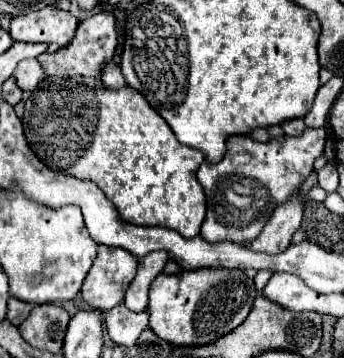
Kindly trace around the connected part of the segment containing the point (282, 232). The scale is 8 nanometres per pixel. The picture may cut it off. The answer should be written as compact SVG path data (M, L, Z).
M297 198L289 200L285 206L273 212L273 216L263 228L263 234L255 242L245 244L245 248L265 254L285 252L291 242L291 236L299 230L301 216L303 216L303 204Z

